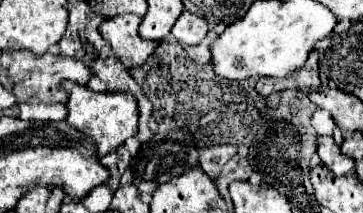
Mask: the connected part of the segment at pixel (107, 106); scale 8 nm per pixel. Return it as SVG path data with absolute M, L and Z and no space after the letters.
M62 82L60 88L68 94L66 122L94 140L100 158L106 156L108 152L114 152L124 140L132 138L138 132L138 108L136 108L136 98L132 94L92 92L76 82Z

